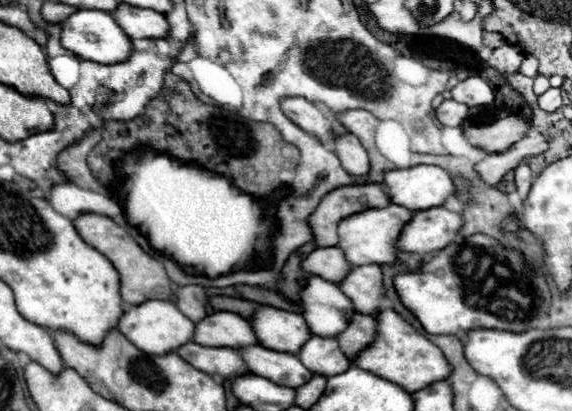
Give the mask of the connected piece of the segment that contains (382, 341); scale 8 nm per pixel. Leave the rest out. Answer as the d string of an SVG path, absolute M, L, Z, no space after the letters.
M382 310L378 312L376 320L378 320L376 340L354 360L358 368L368 370L384 380L390 380L412 394L450 376L452 366L446 360L444 352L436 344L432 344L424 334L420 334L410 322L406 322L396 310Z

